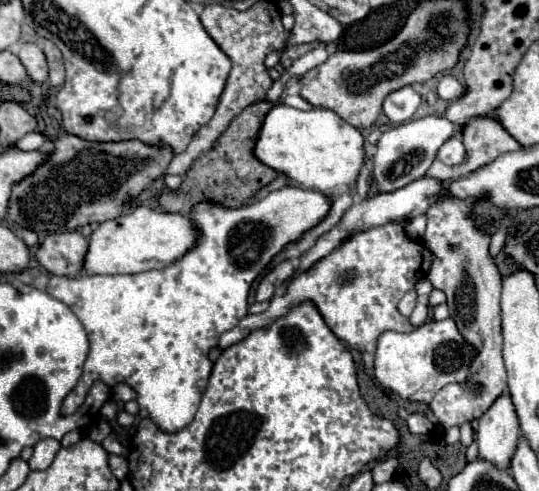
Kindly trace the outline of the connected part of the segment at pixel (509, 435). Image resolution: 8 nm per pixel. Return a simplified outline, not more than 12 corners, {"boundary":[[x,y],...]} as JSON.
{"boundary":[[508,393],[480,417],[480,457],[508,469],[520,421]]}

